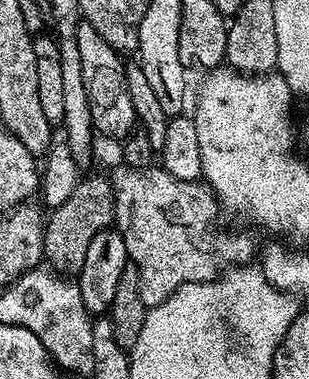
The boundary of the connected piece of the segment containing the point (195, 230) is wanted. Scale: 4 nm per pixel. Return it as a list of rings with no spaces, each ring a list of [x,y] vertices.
[[[117,165],[111,182],[115,230],[123,237],[130,264],[141,278],[146,308],[167,301],[184,283],[205,283],[218,278],[230,265],[252,260],[253,243],[247,236],[221,231],[217,224],[219,204],[208,183],[179,181],[160,165]]]

